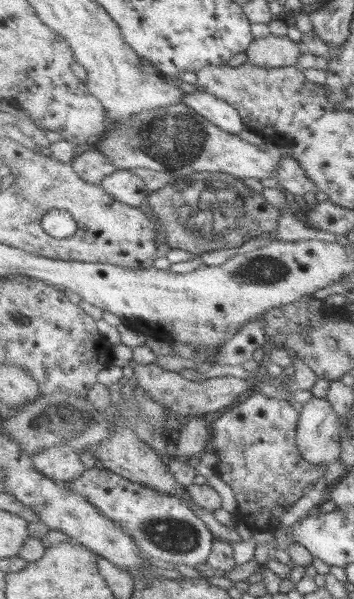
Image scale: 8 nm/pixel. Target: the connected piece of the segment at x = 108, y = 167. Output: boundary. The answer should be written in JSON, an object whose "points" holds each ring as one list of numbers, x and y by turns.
{"points":[[96,148,78,154,73,166,86,181,99,186,109,175,118,171,118,167,112,163,112,160]]}

